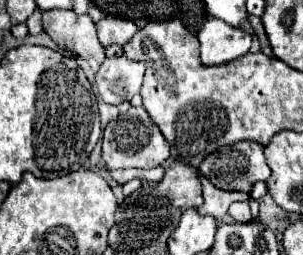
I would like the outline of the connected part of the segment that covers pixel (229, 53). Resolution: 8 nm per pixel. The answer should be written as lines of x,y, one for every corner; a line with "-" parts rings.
209,18
199,30
201,62
207,66
227,64
249,52
251,34
243,28
227,26
219,18

